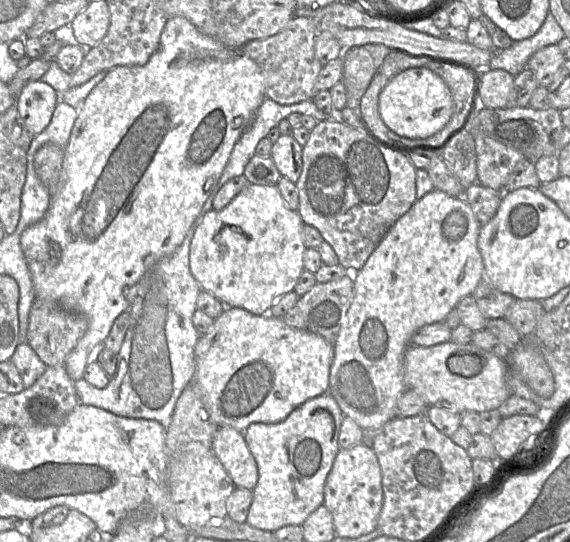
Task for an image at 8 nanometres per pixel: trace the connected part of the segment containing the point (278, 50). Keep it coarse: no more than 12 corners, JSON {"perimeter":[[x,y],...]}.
{"perimeter":[[294,16],[242,53],[263,74],[266,98],[313,99],[323,67],[312,18]]}

